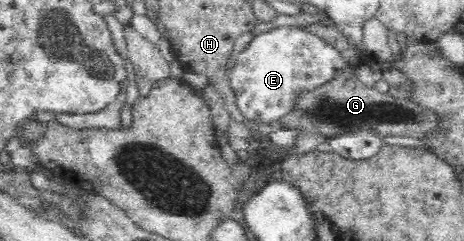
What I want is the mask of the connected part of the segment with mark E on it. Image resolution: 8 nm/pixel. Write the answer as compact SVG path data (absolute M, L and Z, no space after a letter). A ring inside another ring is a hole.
M287 24L253 37L248 47L242 53L238 53L236 63L230 69L229 84L234 95L234 105L242 112L247 123L269 123L277 127L285 115L292 113L302 92L322 87L327 81L332 81L344 68L350 67L350 63L342 57L342 52L311 32L307 26Z

